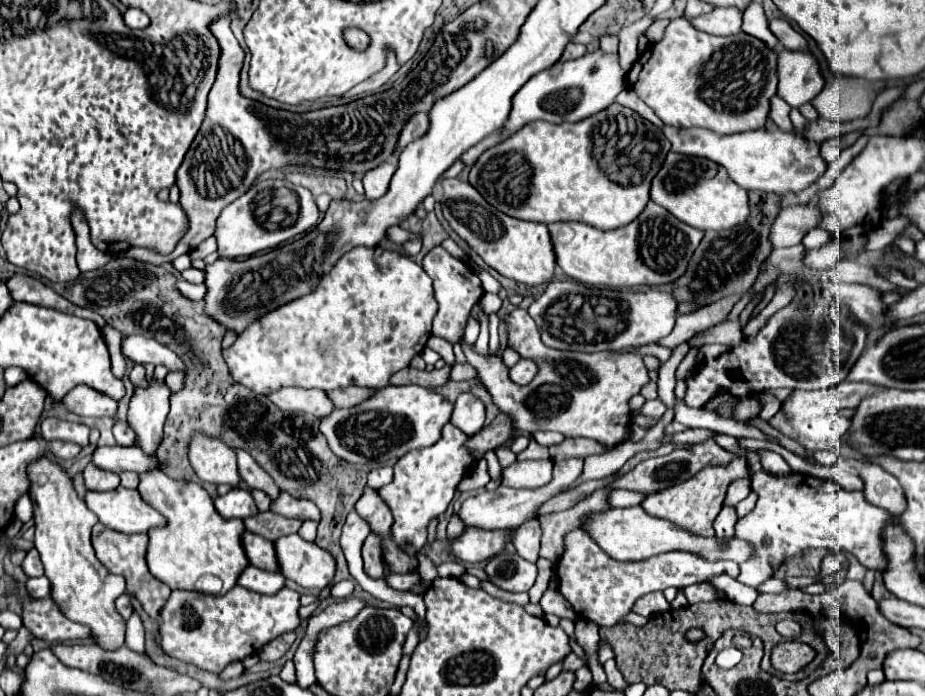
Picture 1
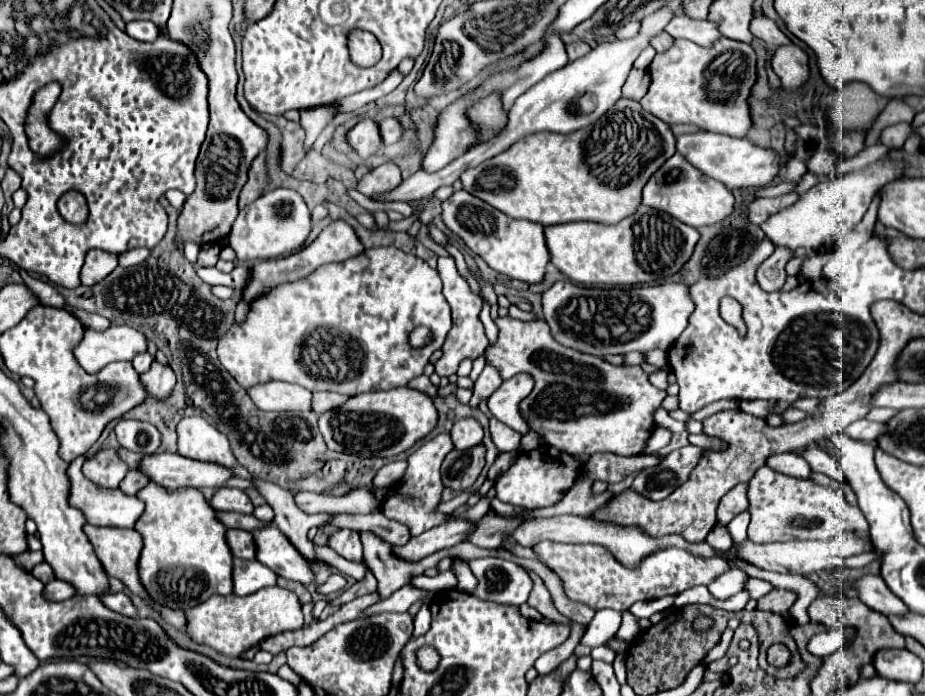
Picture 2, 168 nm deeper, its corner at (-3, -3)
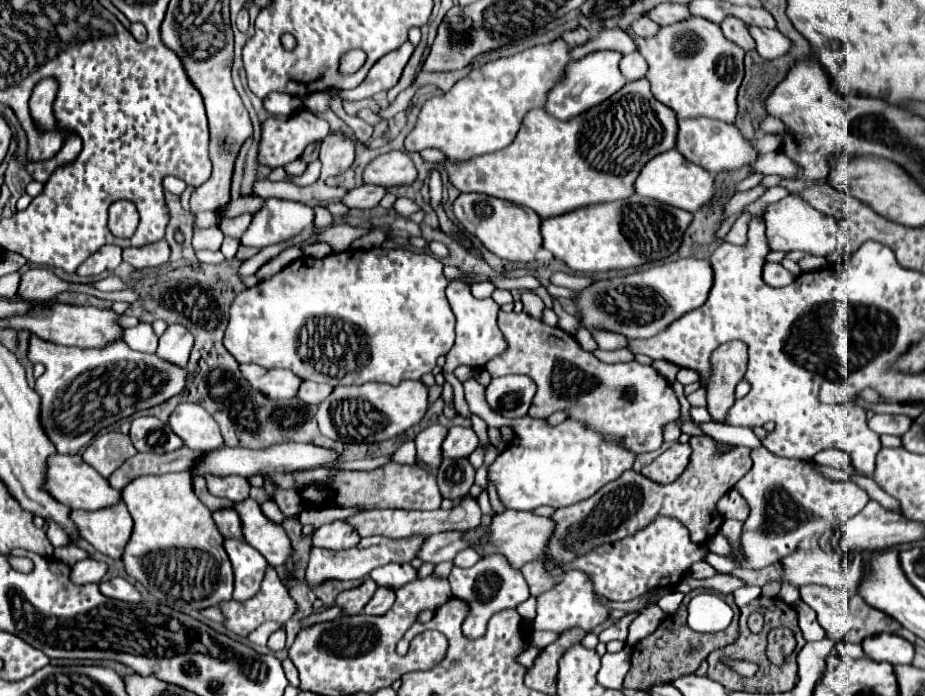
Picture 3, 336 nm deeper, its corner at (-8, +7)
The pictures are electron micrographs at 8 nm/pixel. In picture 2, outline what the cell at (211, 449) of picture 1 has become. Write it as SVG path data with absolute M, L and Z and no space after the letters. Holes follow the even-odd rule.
M183 418L177 424L177 452L181 456L203 460L203 462L217 462L229 464L233 472L243 479L252 479L254 476L241 468L237 460L233 460L229 440L217 428L213 428L205 418Z

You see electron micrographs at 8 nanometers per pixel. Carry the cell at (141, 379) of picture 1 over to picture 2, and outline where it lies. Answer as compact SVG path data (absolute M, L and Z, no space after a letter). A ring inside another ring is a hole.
M143 352L143 354L137 354L137 356L133 358L133 368L137 368L137 372L143 374L143 372L149 370L151 362L153 362L153 356L151 356L149 352Z

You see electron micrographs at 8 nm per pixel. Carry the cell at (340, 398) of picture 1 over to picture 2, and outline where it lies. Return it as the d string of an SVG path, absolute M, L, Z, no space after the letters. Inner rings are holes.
M315 392L311 398L311 410L315 414L323 414L327 410L341 406L345 400L347 400L347 396L341 396L337 392Z

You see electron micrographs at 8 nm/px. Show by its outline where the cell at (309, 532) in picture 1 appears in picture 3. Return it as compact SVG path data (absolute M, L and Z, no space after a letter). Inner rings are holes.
M388 564L388 566L372 570L370 578L378 586L392 586L394 590L398 590L406 582L416 580L418 578L418 570L414 566L410 566L410 564Z

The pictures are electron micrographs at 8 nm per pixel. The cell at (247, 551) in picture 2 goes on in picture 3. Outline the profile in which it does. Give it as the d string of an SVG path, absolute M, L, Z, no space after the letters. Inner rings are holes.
M224 508L224 510L216 510L212 516L214 516L214 522L224 538L244 540L242 538L242 522L240 522L240 516L236 510Z

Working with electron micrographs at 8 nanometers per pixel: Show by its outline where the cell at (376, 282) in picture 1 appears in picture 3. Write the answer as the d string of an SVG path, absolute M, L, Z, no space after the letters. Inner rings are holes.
M372 248L372 250L344 250L334 252L326 258L314 260L310 256L302 256L282 268L278 274L274 274L268 280L258 282L252 288L246 288L240 292L230 308L230 320L224 334L224 346L226 350L240 362L240 364L258 364L264 368L288 368L294 374L298 374L302 380L314 380L314 382L326 382L332 386L350 386L350 384L366 384L366 382L386 382L392 386L398 386L402 380L420 380L422 374L432 372L436 366L438 356L446 354L454 344L454 312L446 300L446 284L448 280L442 274L442 262L426 252L410 252L406 248Z

